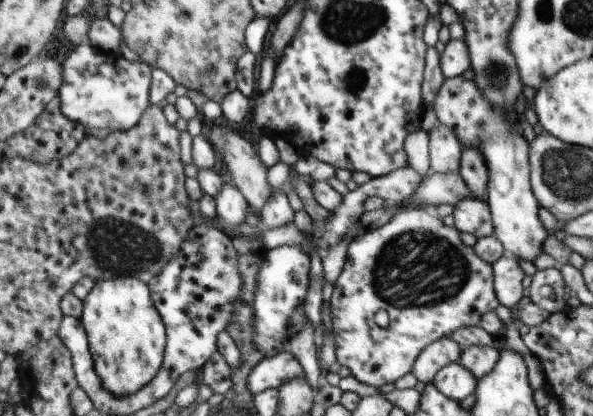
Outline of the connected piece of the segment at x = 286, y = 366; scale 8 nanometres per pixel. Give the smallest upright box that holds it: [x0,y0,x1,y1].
[247,350,305,395]

